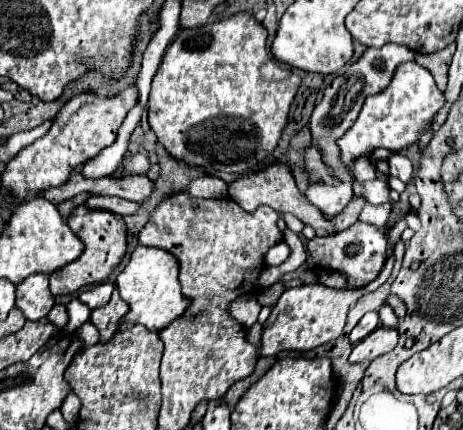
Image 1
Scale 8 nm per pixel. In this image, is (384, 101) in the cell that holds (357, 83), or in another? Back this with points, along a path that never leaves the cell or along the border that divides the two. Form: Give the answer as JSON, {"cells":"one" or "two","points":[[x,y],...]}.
{"cells":"two","points":[[341,138],[351,126],[354,126],[365,100],[373,94],[382,92],[389,85],[397,66],[405,62],[414,61]]}

